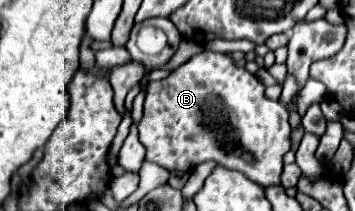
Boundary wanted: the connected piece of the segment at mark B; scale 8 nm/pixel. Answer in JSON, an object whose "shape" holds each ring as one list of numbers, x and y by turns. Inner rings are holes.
{"shape":[[214,51,198,53,188,63,172,71,166,79,148,83,144,113,138,123,138,131,140,131,140,141,146,147,146,159,158,163,168,171,194,169,196,165,212,159,218,165,242,171,248,179,256,181,262,187,280,183,280,173,284,167,282,157,292,147,290,141,292,127,288,123,286,107,276,101,270,101,264,95,264,85,258,81,258,77,250,75,246,69,238,69,226,53,214,53],[214,107,222,109,226,117,226,121,222,121,224,127,208,119,208,111]]}

